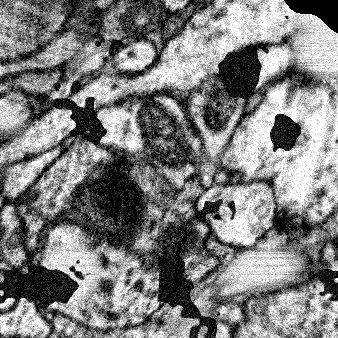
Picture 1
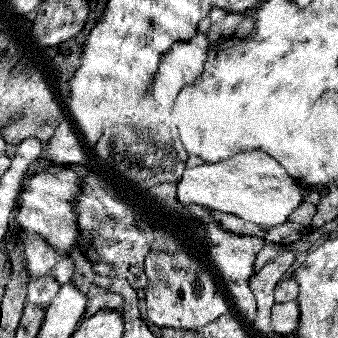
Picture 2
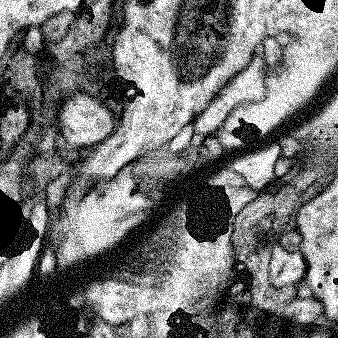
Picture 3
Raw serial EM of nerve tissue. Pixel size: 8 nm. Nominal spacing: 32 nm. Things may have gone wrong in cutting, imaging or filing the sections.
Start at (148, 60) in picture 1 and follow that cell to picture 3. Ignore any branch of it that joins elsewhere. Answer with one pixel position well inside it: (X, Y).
(86, 121)

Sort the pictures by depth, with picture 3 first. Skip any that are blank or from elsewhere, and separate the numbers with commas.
3, 2, 1

